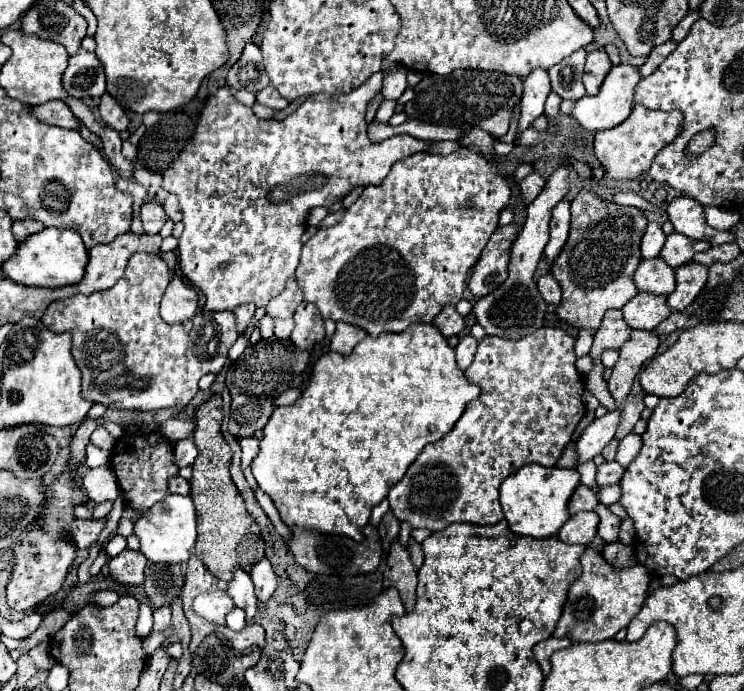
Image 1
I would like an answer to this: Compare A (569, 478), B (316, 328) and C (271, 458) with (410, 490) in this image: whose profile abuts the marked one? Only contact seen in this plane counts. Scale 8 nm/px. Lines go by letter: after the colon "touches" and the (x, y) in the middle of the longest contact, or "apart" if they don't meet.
A: touches (513, 473)
B: apart
C: touches (443, 435)

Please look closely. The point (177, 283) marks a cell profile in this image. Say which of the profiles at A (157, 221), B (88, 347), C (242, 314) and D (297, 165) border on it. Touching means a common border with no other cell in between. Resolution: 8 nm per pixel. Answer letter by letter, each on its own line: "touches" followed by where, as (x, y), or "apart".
A: apart
B: touches (160, 307)
C: apart
D: touches (186, 280)

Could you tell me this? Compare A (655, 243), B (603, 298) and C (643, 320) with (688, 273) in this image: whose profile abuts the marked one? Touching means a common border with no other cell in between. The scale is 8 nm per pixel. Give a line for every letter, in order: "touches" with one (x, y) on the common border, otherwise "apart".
A: apart
B: apart
C: touches (667, 305)

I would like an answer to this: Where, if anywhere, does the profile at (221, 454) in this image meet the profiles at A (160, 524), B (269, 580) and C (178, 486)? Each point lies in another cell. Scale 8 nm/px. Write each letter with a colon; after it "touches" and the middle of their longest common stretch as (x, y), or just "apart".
A: touches (195, 521)
B: touches (253, 564)
C: touches (190, 487)

